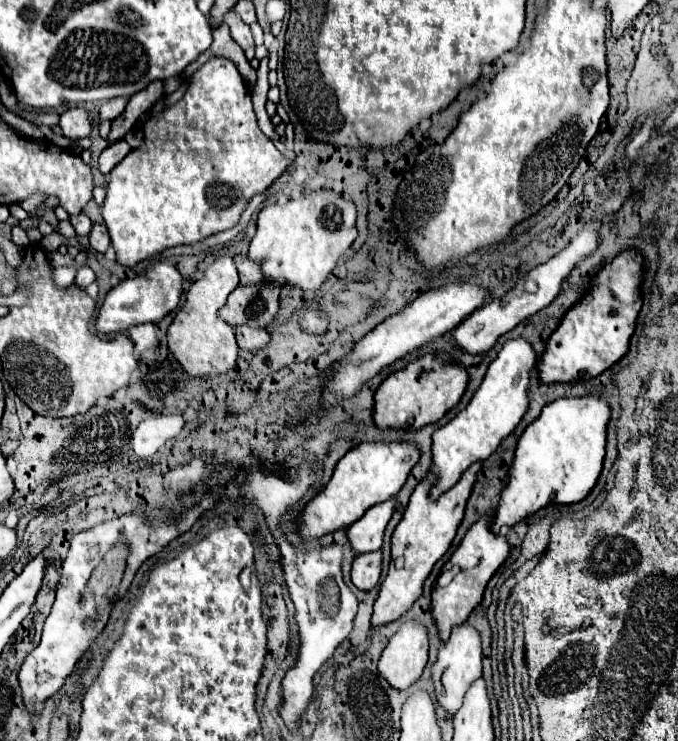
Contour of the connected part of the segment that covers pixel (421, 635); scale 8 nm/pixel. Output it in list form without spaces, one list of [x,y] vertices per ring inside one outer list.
[[[406,621],[378,661],[378,673],[396,689],[408,689],[428,661],[428,633],[418,621]]]

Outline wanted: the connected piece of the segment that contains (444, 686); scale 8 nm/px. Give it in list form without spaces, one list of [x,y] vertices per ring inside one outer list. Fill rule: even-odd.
[[[468,623],[454,627],[452,637],[440,647],[438,659],[432,665],[432,681],[434,681],[434,693],[438,703],[446,709],[448,715],[454,715],[462,707],[462,699],[470,685],[482,677],[482,647],[480,647],[480,635],[474,627]]]

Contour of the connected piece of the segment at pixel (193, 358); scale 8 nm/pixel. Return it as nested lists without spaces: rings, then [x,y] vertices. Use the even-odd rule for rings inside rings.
[[[218,257],[200,279],[186,293],[184,307],[176,313],[172,325],[168,327],[168,351],[178,359],[182,369],[190,377],[224,375],[236,367],[238,345],[234,329],[218,317],[218,309],[226,305],[228,295],[238,287],[238,271],[232,257]]]

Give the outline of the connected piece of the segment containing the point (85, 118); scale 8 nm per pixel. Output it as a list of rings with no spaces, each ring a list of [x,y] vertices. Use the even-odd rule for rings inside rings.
[[[72,107],[60,115],[60,127],[64,135],[72,141],[78,141],[82,137],[88,137],[92,131],[92,119],[86,109]]]

